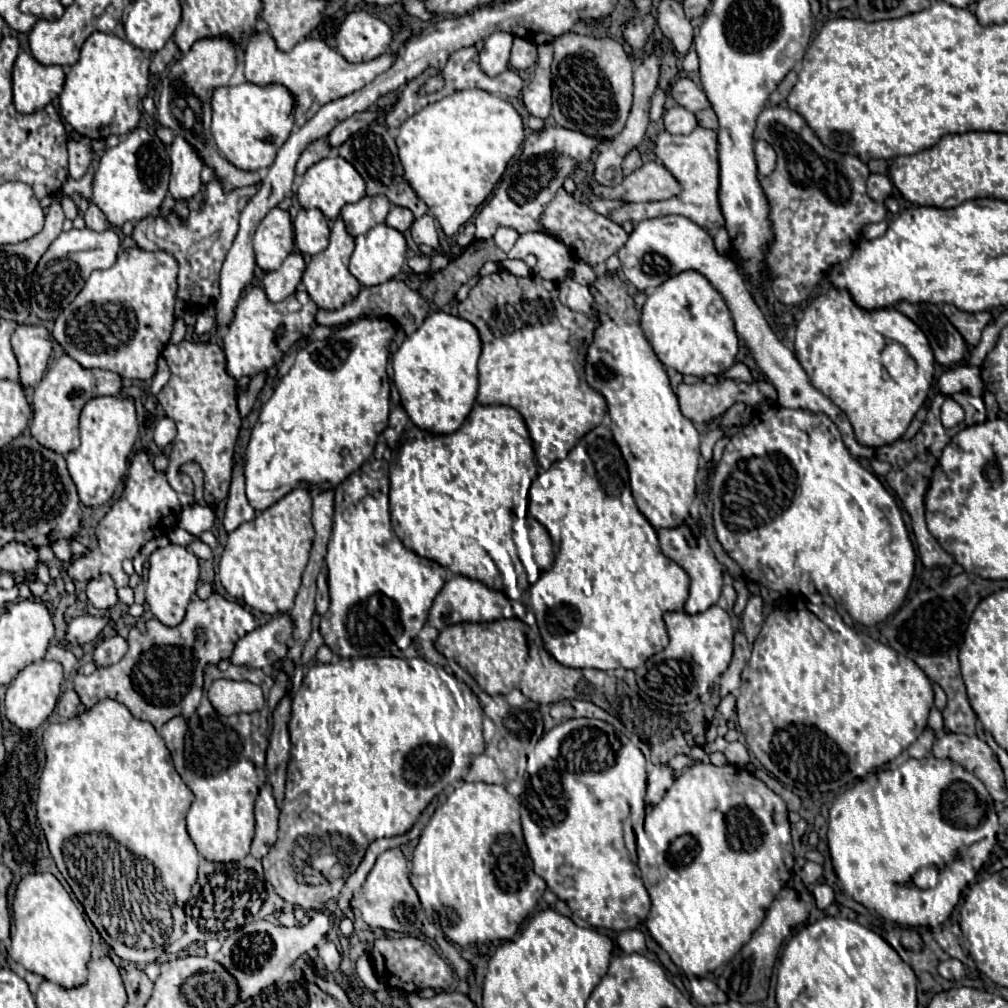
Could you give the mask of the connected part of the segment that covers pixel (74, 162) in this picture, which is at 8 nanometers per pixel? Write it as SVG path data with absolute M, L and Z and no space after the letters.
M82 138L80 142L74 142L70 140L68 142L68 176L72 180L80 180L86 170L88 170L88 164L92 162L92 146L90 146L90 140Z

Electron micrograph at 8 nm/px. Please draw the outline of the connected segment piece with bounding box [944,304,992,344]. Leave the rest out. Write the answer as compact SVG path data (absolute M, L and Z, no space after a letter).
M944 304L944 314L958 328L958 332L962 334L962 338L966 340L966 344L978 344L980 332L992 320L990 312L968 314L968 312L962 312L962 310L954 308L952 304Z

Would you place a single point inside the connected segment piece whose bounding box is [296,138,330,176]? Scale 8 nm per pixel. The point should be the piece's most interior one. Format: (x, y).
(320, 149)

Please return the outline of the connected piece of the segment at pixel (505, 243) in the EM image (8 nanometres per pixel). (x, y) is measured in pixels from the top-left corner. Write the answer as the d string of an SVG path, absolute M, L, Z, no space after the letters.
M498 228L496 234L494 234L494 242L496 242L496 246L498 246L500 250L508 252L508 250L516 244L518 236L520 236L520 234L518 234L514 228Z

